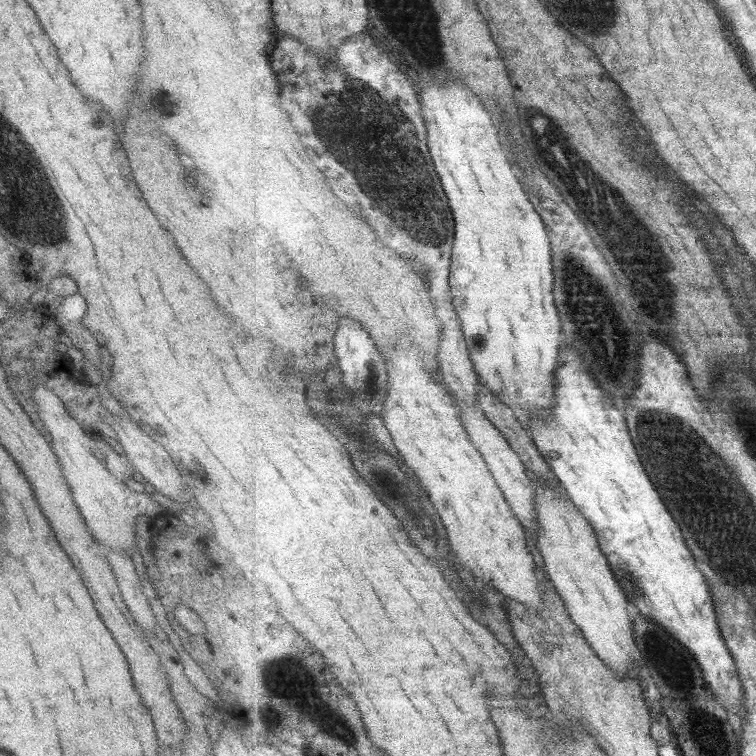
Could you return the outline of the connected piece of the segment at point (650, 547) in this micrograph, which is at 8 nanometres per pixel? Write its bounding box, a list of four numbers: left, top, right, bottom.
[527,348,746,716]

